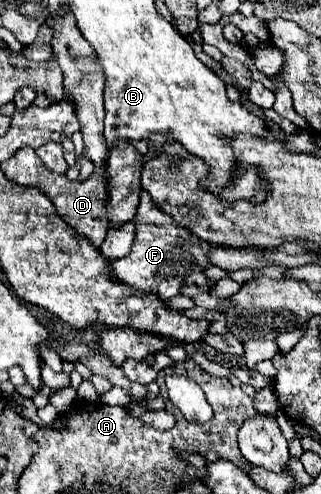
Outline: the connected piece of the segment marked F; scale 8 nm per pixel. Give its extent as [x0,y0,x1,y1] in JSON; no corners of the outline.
[112,192,214,300]

